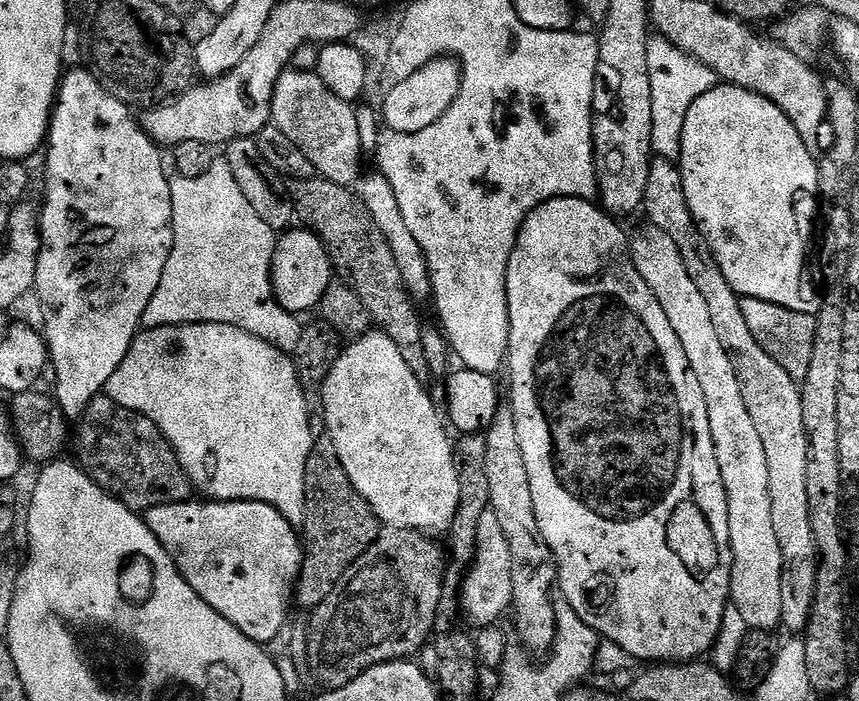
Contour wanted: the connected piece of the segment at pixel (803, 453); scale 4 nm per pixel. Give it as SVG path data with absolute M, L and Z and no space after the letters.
M659 158L653 159L650 166L650 178L646 178L646 194L644 195L644 203L642 205L643 215L648 215L647 223L651 227L662 230L662 234L668 235L673 241L674 246L678 246L678 254L682 254L682 262L686 262L686 274L690 274L690 279L694 282L694 286L698 286L698 291L702 293L702 299L706 301L706 307L710 310L710 322L714 322L714 331L718 333L718 342L722 342L724 349L728 351L728 356L732 359L734 370L738 374L738 382L742 386L742 399L746 401L746 410L750 410L750 419L754 422L754 427L758 430L758 438L762 438L762 446L766 449L766 467L770 470L770 511L774 517L774 530L778 533L778 542L782 546L782 618L781 625L786 629L789 628L792 634L800 634L807 629L808 619L812 613L814 606L814 586L818 578L818 570L816 569L816 562L818 553L816 550L816 543L814 542L814 530L810 526L810 501L806 495L806 462L808 461L808 439L806 438L806 422L802 422L802 398L800 397L800 384L790 378L790 374L786 374L786 370L782 370L782 366L778 366L778 362L774 362L774 358L770 358L770 354L766 354L766 350L762 350L762 346L758 346L758 342L754 338L754 334L750 334L750 326L746 326L746 317L742 315L742 306L740 305L741 297L737 296L736 292L730 286L730 282L726 282L726 274L722 274L722 270L718 266L718 262L714 258L714 254L708 249L708 243L704 241L704 235L698 230L698 226L694 222L694 218L690 214L690 206L686 202L686 194L682 186L682 174L679 167L671 160L662 160Z

